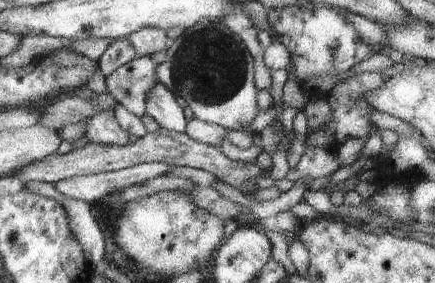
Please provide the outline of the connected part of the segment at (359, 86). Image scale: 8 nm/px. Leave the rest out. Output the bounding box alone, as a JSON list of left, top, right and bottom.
[304,71,387,150]

